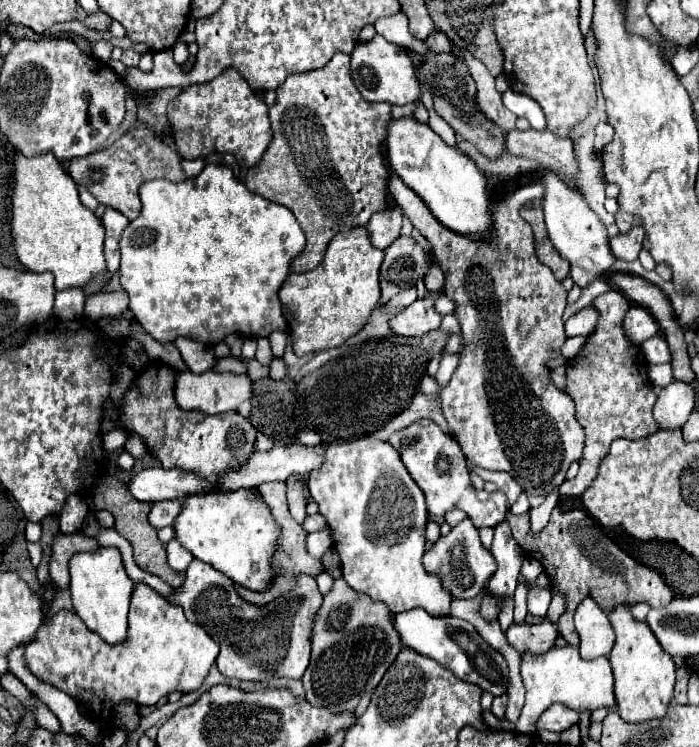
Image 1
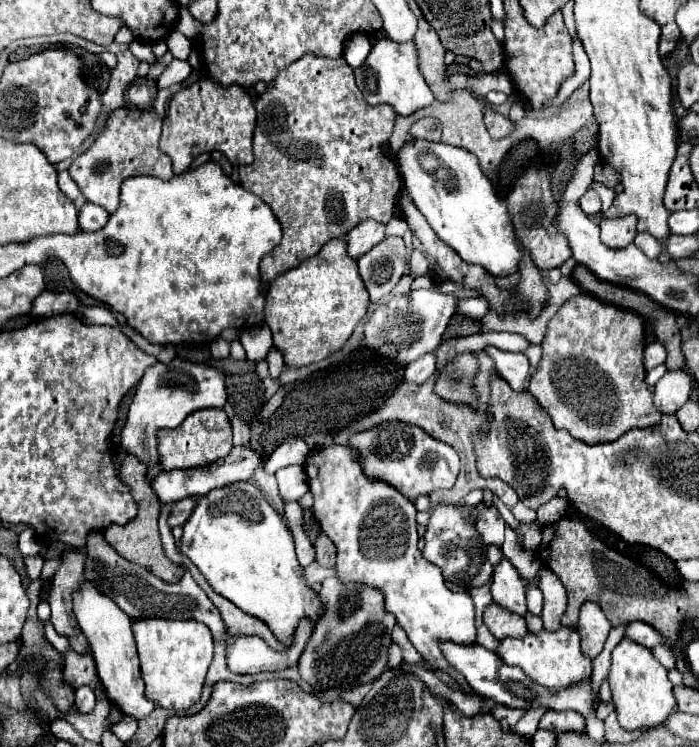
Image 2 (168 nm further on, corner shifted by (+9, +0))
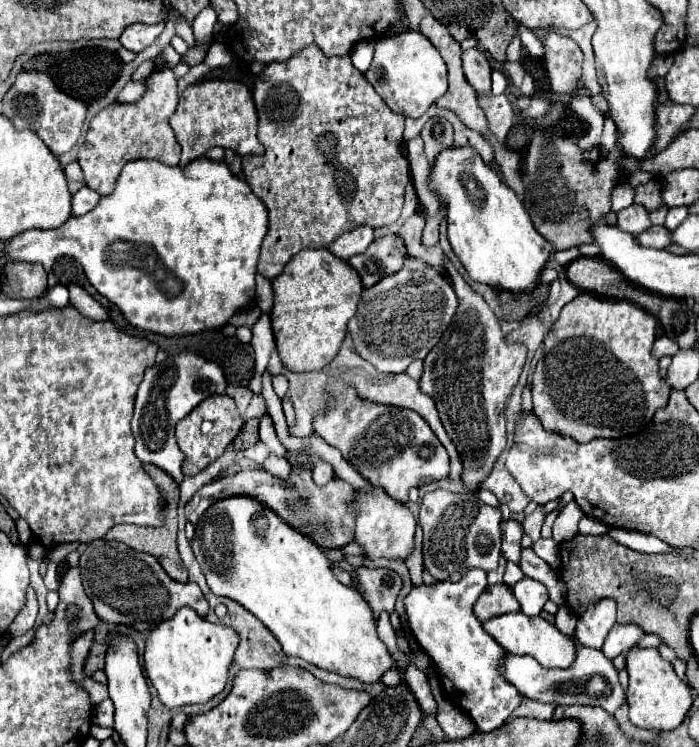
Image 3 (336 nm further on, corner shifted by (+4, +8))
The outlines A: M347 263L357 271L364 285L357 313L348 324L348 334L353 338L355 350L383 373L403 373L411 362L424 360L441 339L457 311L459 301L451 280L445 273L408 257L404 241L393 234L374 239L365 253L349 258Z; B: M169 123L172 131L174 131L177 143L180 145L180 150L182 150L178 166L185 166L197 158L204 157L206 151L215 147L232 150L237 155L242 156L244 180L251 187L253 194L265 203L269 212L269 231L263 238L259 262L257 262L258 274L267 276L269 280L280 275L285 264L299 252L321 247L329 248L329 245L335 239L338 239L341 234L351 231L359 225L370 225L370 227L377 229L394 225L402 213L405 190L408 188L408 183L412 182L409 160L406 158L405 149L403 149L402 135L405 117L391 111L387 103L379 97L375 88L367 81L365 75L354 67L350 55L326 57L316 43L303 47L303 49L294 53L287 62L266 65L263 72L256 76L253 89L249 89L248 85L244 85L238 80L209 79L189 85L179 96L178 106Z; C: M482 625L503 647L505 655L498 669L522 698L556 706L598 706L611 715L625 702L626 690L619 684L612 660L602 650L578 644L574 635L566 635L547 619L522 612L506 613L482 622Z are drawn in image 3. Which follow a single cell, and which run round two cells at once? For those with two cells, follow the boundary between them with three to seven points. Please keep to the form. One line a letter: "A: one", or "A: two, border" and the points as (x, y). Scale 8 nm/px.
A: two, border (407, 255), (402, 266), (396, 272), (388, 274), (379, 282), (364, 288)
B: two, border (251, 89), (258, 116), (257, 138), (263, 151), (257, 155), (242, 156)
C: two, border (578, 644), (573, 662), (565, 668), (543, 666), (526, 653), (521, 655), (505, 652)

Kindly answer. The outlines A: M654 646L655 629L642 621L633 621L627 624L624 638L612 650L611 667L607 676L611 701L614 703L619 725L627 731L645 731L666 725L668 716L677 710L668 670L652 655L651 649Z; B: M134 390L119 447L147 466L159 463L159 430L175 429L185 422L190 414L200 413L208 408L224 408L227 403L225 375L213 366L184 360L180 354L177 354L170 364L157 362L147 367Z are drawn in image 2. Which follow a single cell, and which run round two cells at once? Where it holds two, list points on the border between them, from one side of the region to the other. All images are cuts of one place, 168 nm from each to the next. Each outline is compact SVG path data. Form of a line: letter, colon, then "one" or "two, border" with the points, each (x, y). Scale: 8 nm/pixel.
A: two, border (624, 638), (633, 640), (650, 650)
B: one

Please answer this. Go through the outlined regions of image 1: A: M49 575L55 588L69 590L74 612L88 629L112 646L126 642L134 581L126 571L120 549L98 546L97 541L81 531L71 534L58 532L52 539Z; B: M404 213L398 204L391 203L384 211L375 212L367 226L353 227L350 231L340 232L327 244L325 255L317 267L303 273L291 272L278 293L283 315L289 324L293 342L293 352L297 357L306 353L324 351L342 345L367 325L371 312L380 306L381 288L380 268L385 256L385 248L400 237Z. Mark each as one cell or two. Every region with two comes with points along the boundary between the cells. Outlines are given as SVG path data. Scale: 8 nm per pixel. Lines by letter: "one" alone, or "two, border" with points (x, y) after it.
A: two, border (97, 546), (92, 550), (78, 551), (68, 560), (68, 589)
B: two, border (367, 226), (366, 231), (370, 241), (375, 246), (384, 250)

